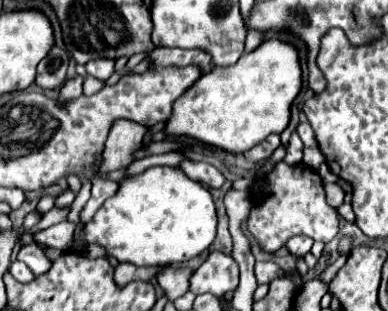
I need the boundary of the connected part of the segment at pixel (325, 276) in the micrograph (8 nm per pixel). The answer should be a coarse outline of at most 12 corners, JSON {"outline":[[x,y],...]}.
{"outline":[[341,255],[320,274],[320,279],[330,283],[342,268],[348,255]]}

